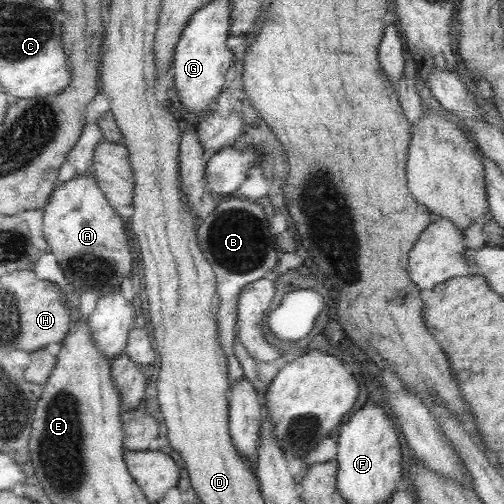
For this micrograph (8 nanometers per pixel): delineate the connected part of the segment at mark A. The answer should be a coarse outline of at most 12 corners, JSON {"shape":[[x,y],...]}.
{"shape":[[95,123],[64,158],[43,206],[42,238],[77,295],[131,272],[115,213],[90,173]]}

